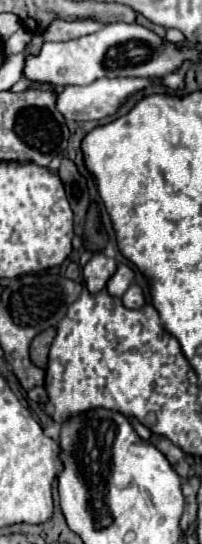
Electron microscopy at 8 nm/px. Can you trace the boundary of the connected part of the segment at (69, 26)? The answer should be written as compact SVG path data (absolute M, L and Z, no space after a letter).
M84 18L84 20L54 20L46 32L42 34L44 40L52 40L52 42L62 42L66 38L78 38L82 34L92 34L94 30L98 30L102 24L92 20L92 18Z

